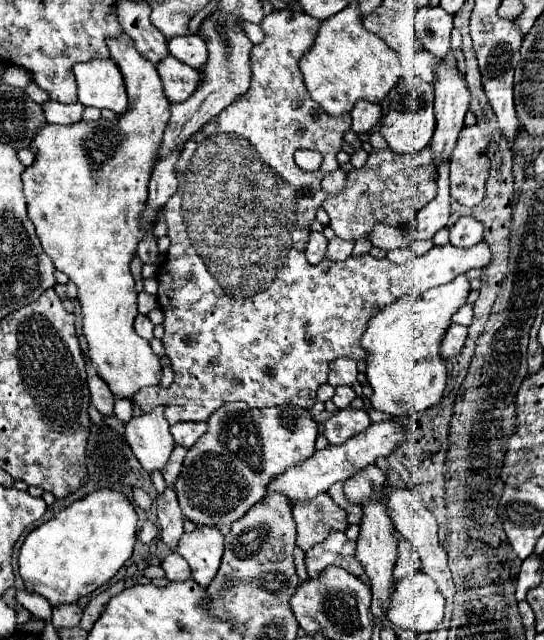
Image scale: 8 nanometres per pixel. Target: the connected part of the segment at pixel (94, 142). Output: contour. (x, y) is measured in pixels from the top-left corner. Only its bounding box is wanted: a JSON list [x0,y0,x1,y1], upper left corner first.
[24,35,170,399]

